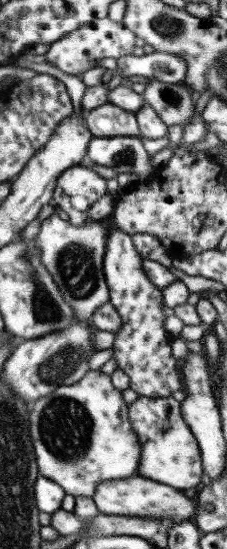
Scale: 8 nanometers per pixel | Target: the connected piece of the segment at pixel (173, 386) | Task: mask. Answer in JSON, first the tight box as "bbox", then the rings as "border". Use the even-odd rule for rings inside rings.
{"bbox":[103,228,183,397],"border":[[[111,228],[103,265],[109,303],[123,320],[122,328],[115,332],[115,342],[111,348],[114,352],[112,358],[117,360],[117,370],[125,372],[131,380],[129,388],[138,396],[171,397],[173,392],[183,390],[183,382],[179,362],[171,355],[171,343],[175,337],[163,329],[170,311],[163,305],[163,292],[145,275],[143,260],[133,246],[130,234],[123,233],[119,228]]]}

